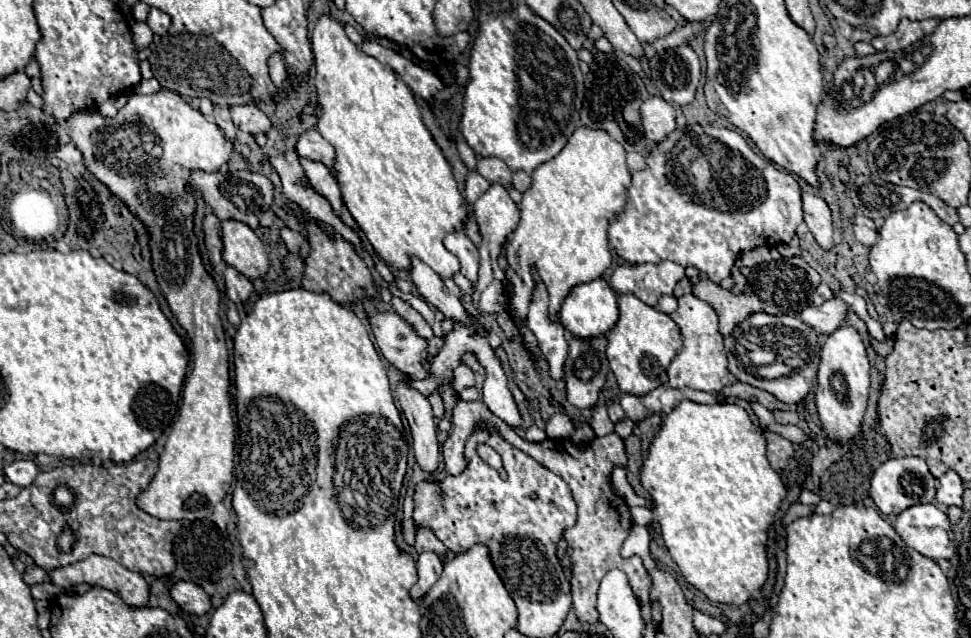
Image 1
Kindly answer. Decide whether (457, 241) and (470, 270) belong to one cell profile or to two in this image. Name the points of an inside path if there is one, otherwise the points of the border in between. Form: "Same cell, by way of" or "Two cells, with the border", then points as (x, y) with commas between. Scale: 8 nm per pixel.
Same cell, by way of (464, 256)

